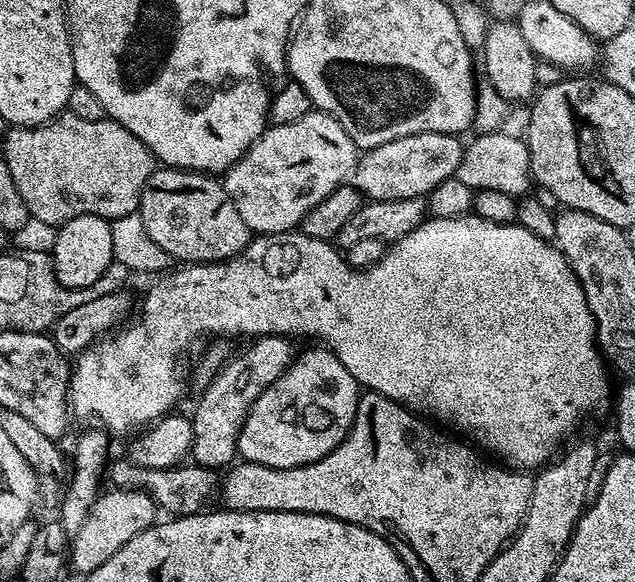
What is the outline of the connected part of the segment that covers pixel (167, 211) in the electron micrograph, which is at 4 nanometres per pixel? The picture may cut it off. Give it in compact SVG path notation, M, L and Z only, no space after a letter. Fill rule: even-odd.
M159 167L148 178L142 191L140 213L144 228L151 235L153 242L167 252L170 258L178 262L217 262L231 260L240 256L250 245L252 233L248 222L240 218L240 210L232 206L225 187L218 184L213 175L204 172L191 172L180 168Z

